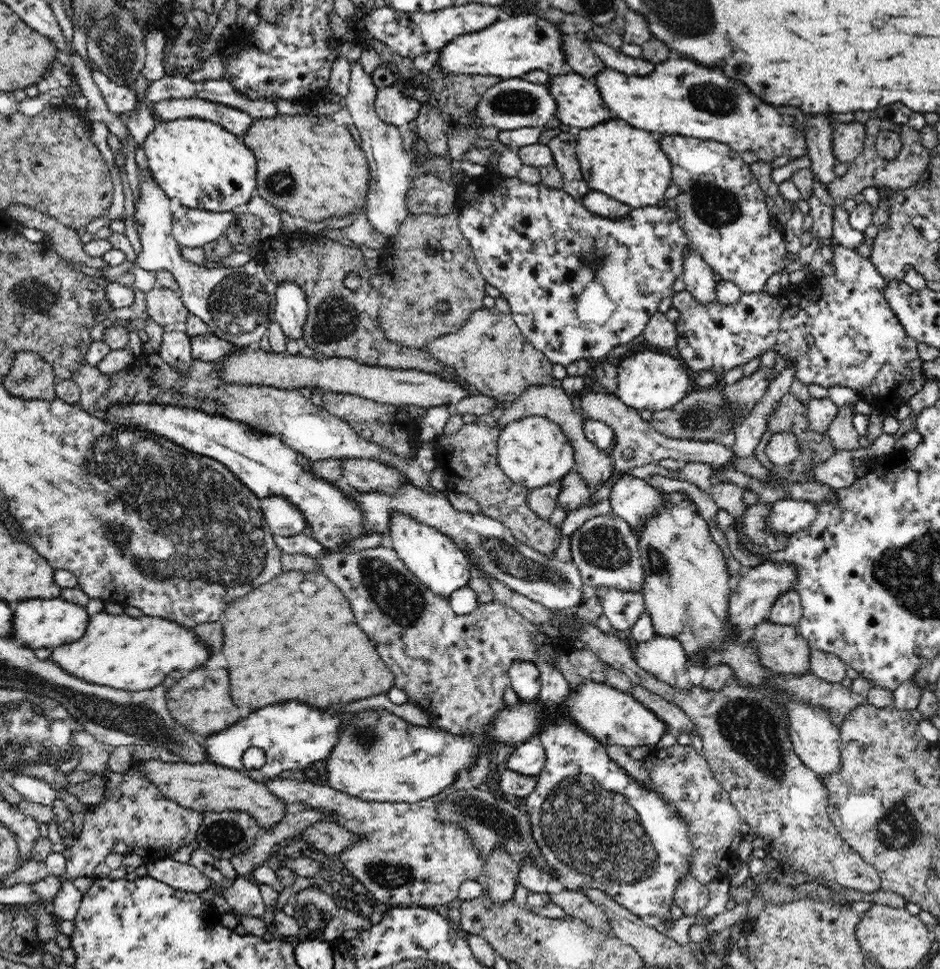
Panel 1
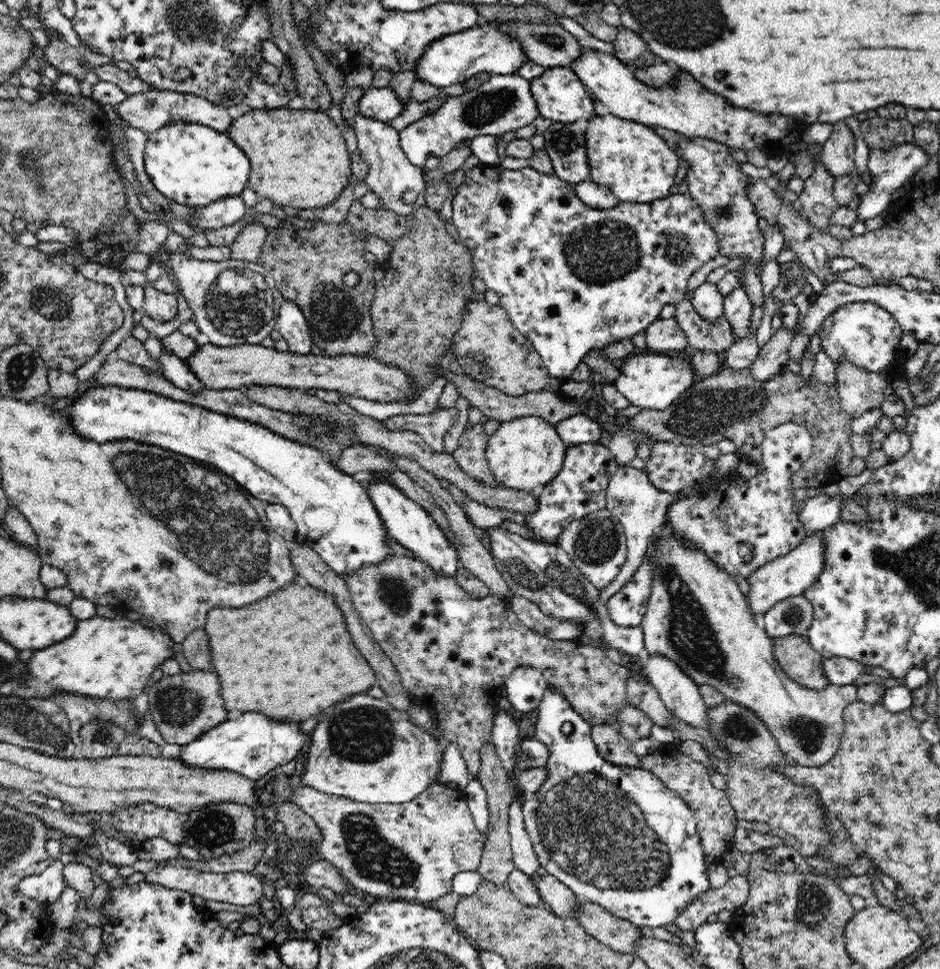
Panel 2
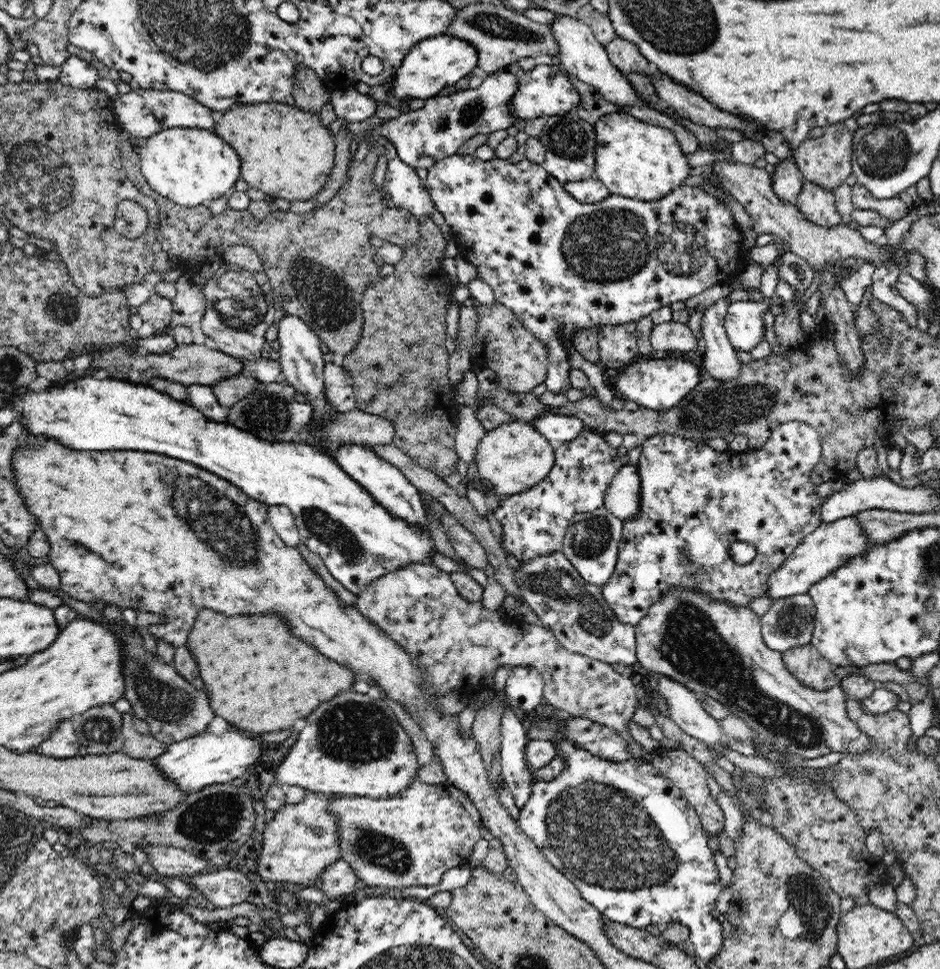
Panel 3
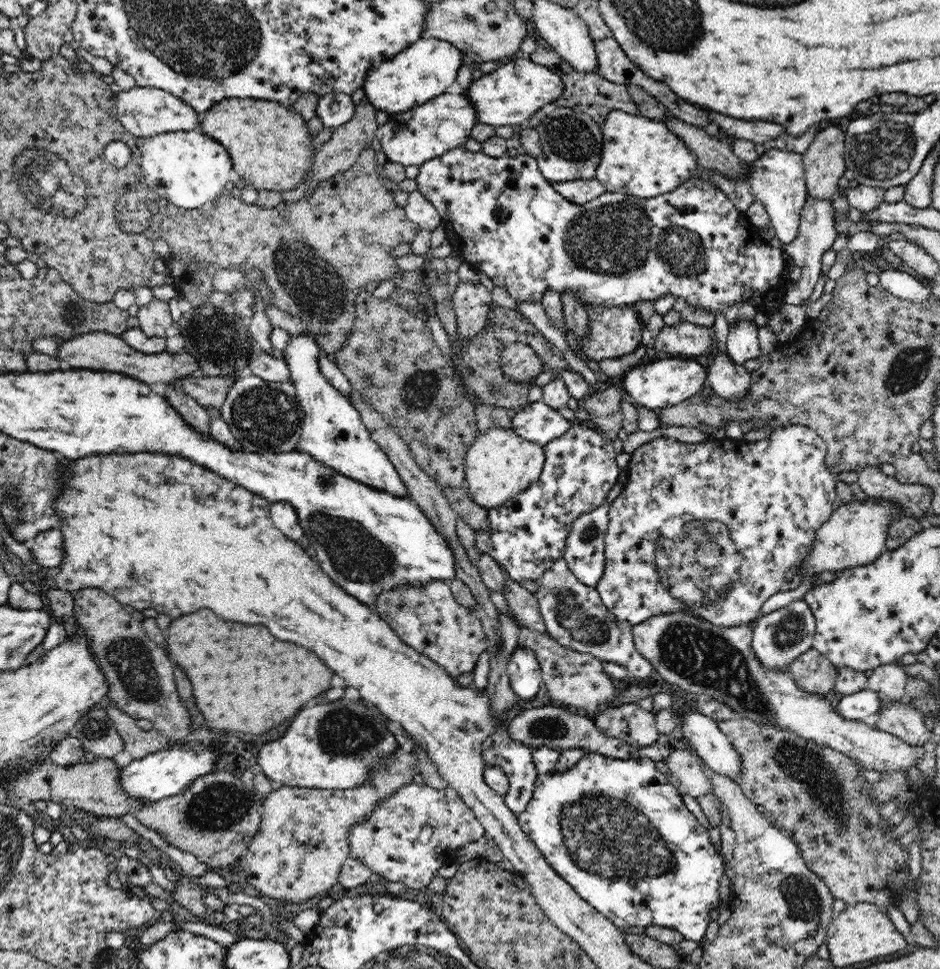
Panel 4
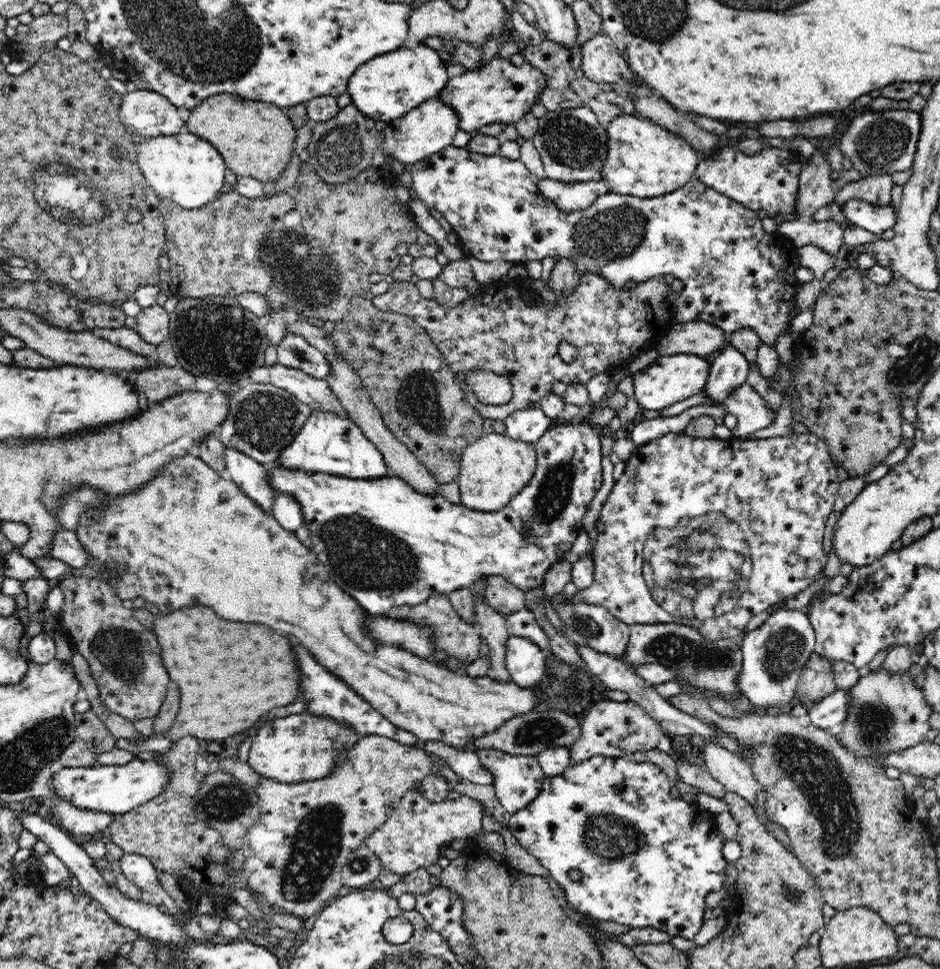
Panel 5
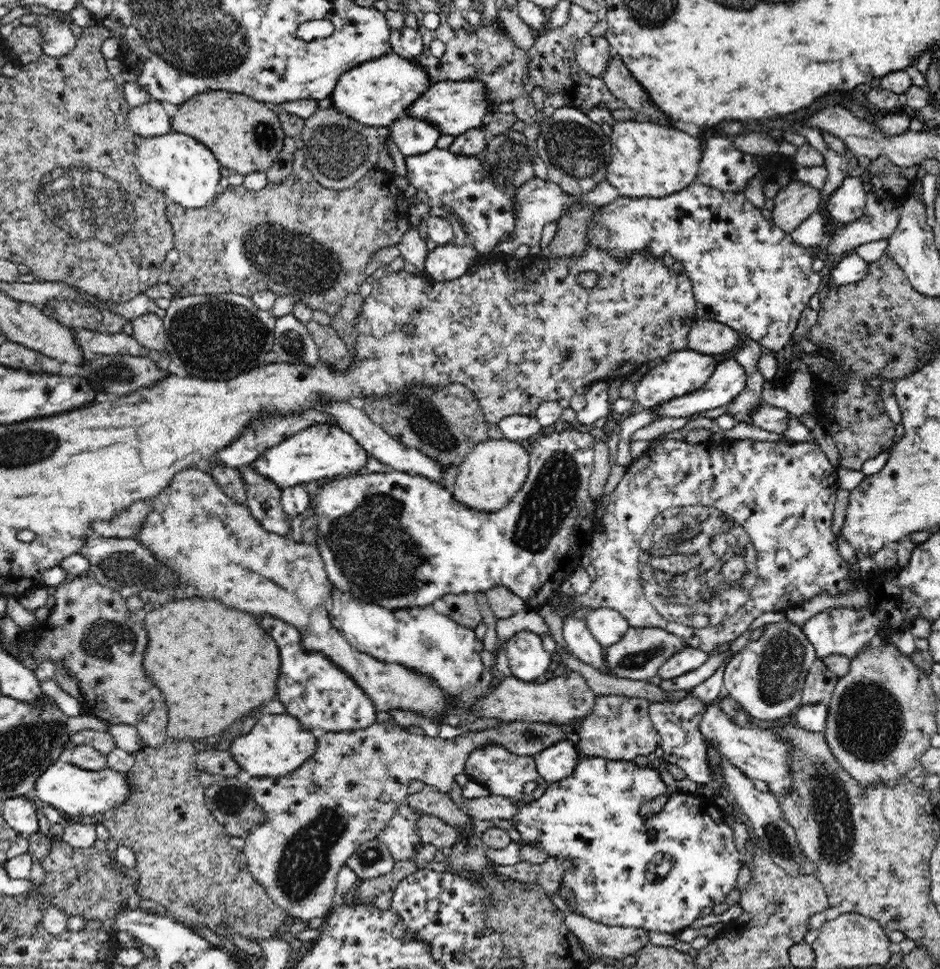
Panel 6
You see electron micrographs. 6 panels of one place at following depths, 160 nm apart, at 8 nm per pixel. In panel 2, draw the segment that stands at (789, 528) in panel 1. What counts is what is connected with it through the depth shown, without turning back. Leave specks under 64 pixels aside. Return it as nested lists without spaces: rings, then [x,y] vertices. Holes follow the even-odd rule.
[[[820,494],[799,502],[798,519],[800,524],[804,525],[804,529],[813,533],[824,530],[841,520],[840,508],[842,508],[840,497]]]

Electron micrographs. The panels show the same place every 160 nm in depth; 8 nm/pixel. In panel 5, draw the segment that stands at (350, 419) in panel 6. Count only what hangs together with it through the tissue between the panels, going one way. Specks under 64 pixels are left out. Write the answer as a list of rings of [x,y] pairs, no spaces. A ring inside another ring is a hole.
[[[280,362],[269,367],[269,375],[274,386],[294,395],[311,409],[335,412],[338,416],[348,417],[340,399],[332,393],[325,379],[314,378],[300,369],[288,368]]]

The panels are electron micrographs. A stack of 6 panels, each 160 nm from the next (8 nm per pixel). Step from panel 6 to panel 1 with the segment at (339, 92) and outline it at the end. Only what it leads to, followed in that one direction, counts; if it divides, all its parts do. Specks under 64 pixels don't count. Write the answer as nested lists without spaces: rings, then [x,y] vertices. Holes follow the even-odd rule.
[[[539,16],[498,19],[484,30],[457,36],[439,50],[437,65],[444,74],[480,74],[509,79],[523,77],[533,70],[544,70],[550,78],[570,72],[565,68],[561,30]]]

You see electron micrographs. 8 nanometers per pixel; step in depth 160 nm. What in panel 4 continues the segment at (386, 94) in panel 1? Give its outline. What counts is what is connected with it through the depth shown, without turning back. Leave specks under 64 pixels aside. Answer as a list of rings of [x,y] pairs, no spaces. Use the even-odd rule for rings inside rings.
[[[346,92],[328,93],[319,97],[316,114],[326,127],[337,127],[351,120],[355,106]]]

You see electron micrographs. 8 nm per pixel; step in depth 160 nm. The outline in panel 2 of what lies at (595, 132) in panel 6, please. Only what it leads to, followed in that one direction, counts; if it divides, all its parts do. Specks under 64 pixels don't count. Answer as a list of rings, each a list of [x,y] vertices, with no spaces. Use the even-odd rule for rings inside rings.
[[[589,121],[553,122],[544,132],[545,152],[552,160],[553,174],[573,186],[589,180],[590,168],[585,148]]]

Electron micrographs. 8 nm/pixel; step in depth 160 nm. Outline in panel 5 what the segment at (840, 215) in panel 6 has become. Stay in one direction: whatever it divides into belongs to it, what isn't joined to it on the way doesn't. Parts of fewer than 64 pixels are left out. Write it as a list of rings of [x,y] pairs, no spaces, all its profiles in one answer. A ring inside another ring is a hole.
[[[850,199],[840,204],[844,217],[848,217],[850,223],[874,234],[894,229],[896,226],[898,211],[895,212],[892,205],[886,205],[878,207],[858,199]]]

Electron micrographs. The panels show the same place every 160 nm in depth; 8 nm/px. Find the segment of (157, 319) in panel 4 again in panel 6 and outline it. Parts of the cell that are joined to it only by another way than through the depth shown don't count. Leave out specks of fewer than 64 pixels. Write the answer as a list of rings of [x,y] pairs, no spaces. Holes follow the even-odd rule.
[[[152,313],[144,314],[132,320],[133,337],[148,349],[154,349],[165,353],[168,341],[168,329],[164,320]]]

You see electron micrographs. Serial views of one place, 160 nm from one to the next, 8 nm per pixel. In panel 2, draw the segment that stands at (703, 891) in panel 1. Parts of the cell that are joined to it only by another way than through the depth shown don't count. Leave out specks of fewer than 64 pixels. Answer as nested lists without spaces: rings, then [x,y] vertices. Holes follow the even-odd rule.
[[[743,873],[730,877],[720,888],[710,888],[702,892],[696,900],[686,907],[684,913],[675,918],[680,930],[694,930],[706,923],[712,914],[718,915],[723,910],[734,912],[746,904],[749,893],[749,882]]]

